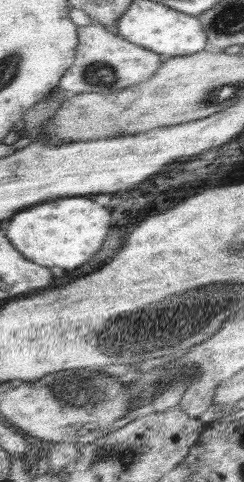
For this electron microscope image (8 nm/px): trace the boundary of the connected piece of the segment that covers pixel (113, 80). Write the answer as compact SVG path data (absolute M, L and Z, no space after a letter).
M94 23L92 26L78 26L78 46L74 63L64 73L57 88L71 93L118 93L130 85L135 86L150 80L162 68L162 56L159 53L129 43L126 39L108 33L104 26Z

